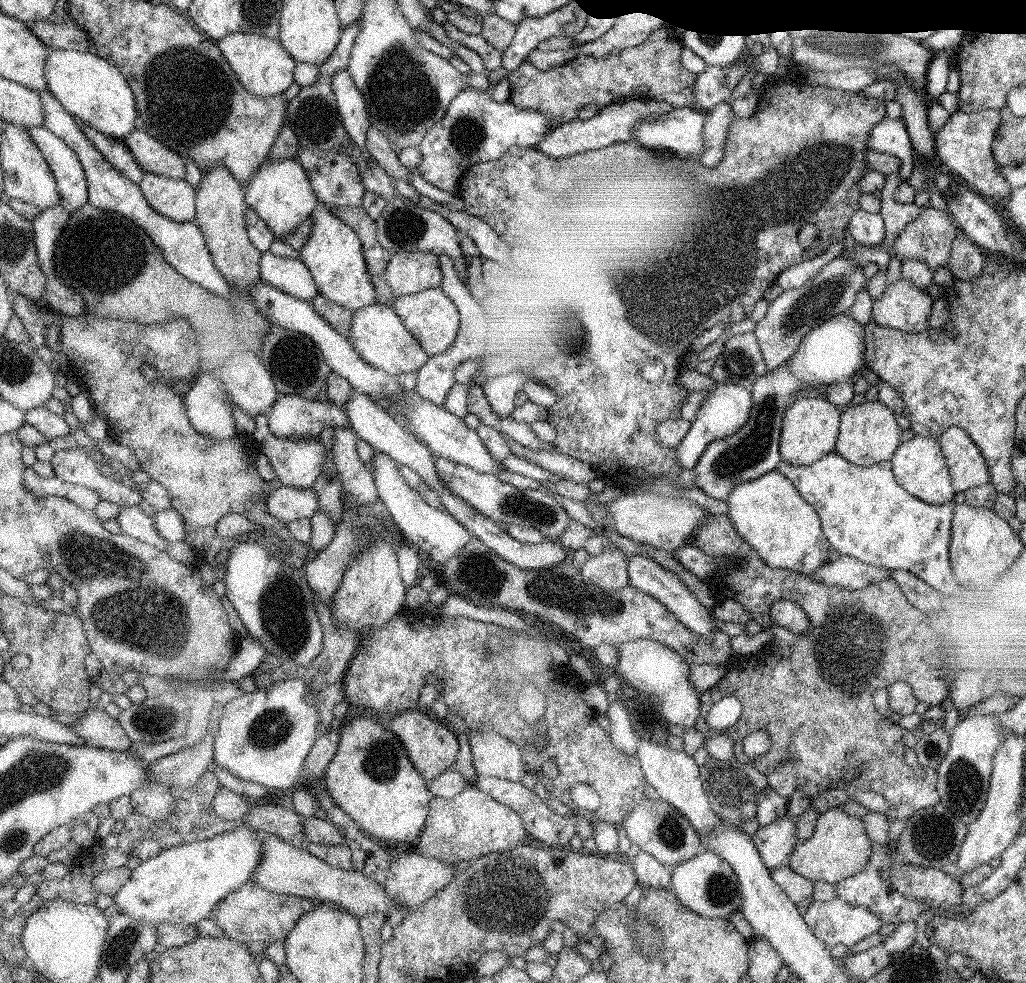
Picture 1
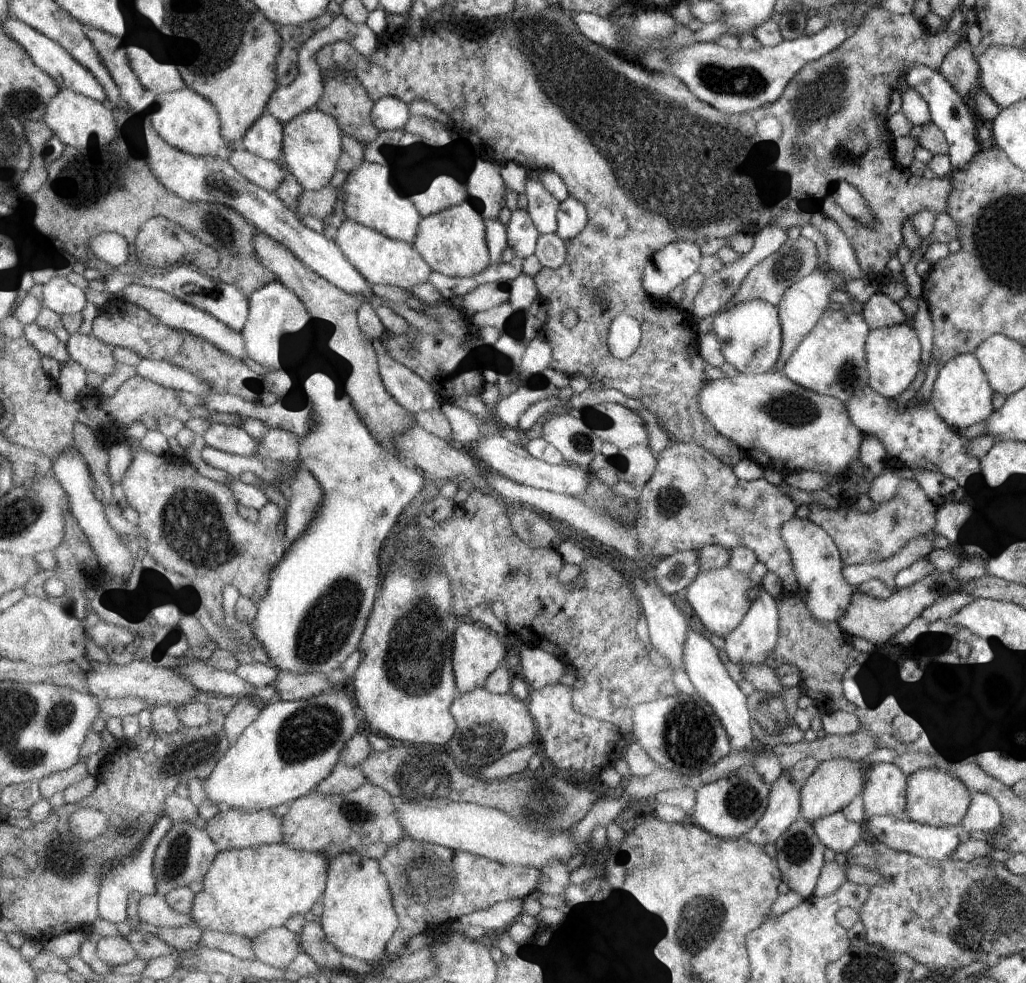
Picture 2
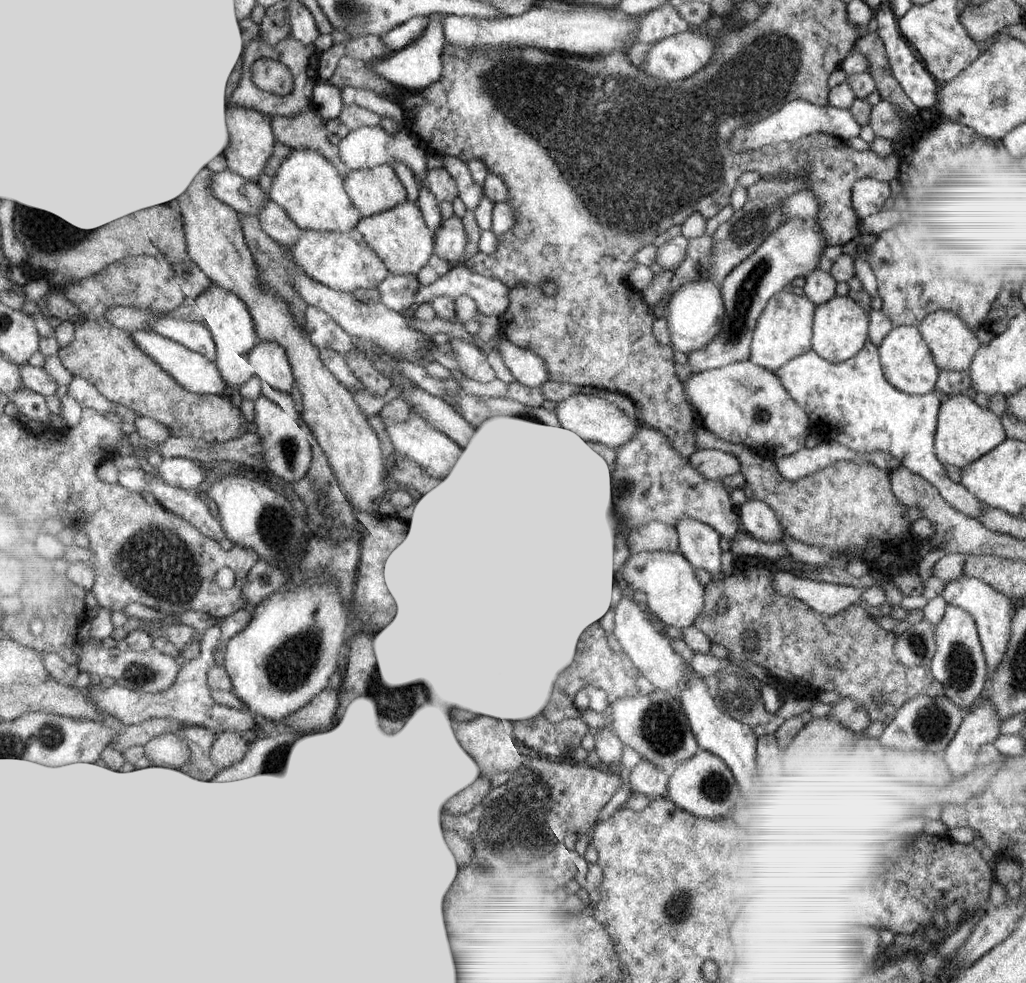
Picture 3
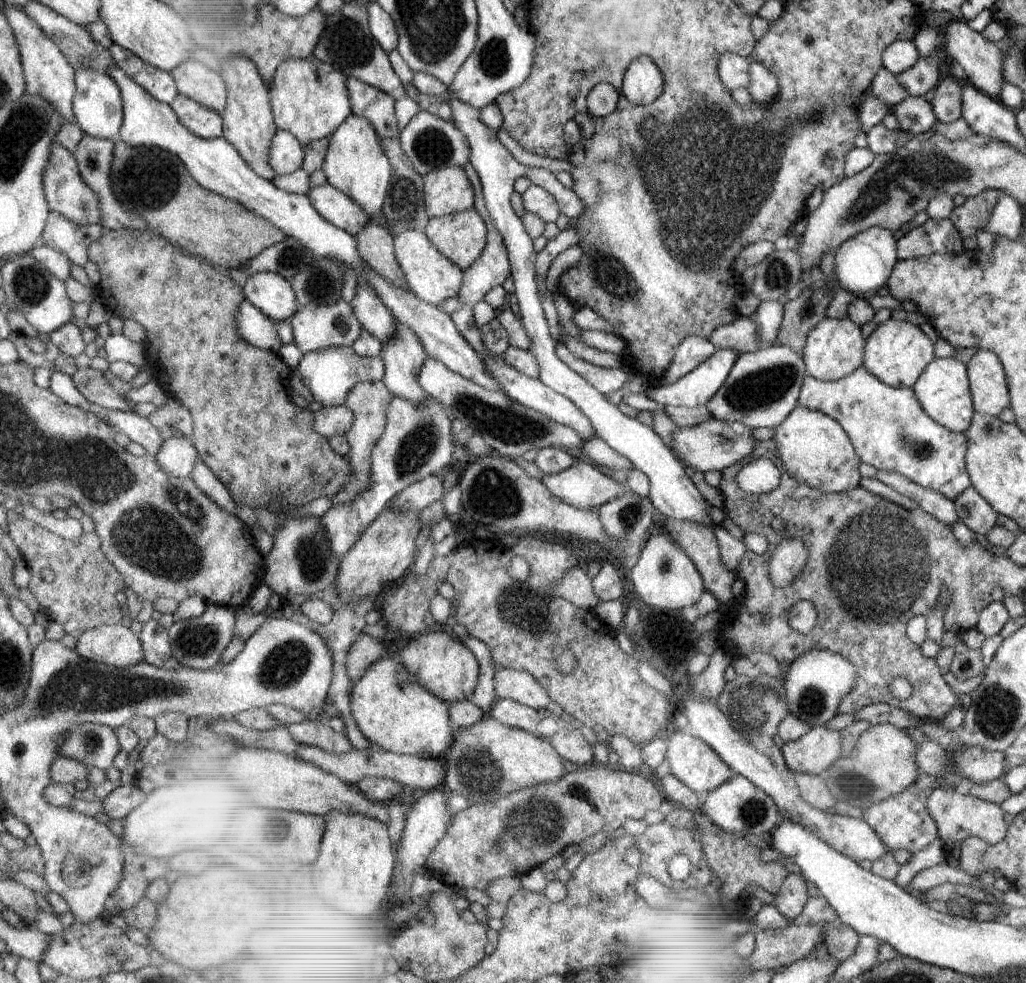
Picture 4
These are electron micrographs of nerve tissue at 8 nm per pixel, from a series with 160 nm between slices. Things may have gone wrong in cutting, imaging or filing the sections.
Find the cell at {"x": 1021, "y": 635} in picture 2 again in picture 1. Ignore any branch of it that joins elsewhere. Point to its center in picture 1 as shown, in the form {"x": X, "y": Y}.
{"x": 990, "y": 835}

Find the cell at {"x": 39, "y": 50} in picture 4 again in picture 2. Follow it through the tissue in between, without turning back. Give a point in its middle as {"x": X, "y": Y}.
{"x": 80, "y": 122}

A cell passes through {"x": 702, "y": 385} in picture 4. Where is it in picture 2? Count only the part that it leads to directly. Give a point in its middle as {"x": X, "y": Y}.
{"x": 750, "y": 336}

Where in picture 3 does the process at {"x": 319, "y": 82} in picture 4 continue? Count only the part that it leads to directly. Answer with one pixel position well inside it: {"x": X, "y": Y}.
{"x": 249, "y": 138}

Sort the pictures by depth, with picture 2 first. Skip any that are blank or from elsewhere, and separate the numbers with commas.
2, 3, 1, 4

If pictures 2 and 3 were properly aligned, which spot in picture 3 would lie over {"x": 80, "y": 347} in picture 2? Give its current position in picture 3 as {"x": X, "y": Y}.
{"x": 41, "y": 384}

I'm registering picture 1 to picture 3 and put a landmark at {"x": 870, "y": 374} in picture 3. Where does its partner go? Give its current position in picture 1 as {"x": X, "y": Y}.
{"x": 892, "y": 483}

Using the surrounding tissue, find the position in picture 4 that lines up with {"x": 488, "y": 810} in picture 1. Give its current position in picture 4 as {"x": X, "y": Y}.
{"x": 516, "y": 730}

